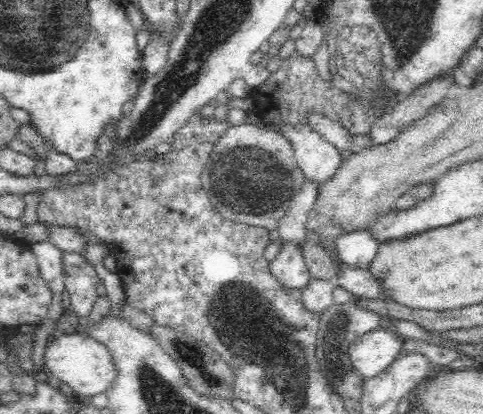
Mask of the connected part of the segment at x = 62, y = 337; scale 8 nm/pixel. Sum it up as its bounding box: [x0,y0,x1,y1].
[42,330,117,397]

